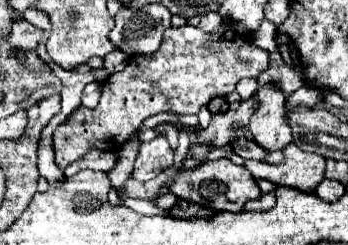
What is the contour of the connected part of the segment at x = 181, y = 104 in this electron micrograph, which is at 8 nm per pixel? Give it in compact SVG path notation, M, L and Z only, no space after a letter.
M222 22L216 32L204 32L194 26L180 26L166 30L160 50L152 56L134 56L134 60L128 62L128 66L122 72L116 72L110 76L110 82L104 82L102 86L102 98L94 110L88 110L84 106L76 108L72 112L70 122L60 124L54 132L54 152L56 152L56 164L60 170L70 166L72 162L80 160L88 150L110 150L118 152L120 146L140 130L142 122L148 116L154 116L158 112L176 112L176 114L198 114L202 106L208 106L212 98L228 96L234 92L236 84L242 78L258 78L260 72L264 72L270 64L270 54L262 48L258 48L248 34L240 34L232 22Z

